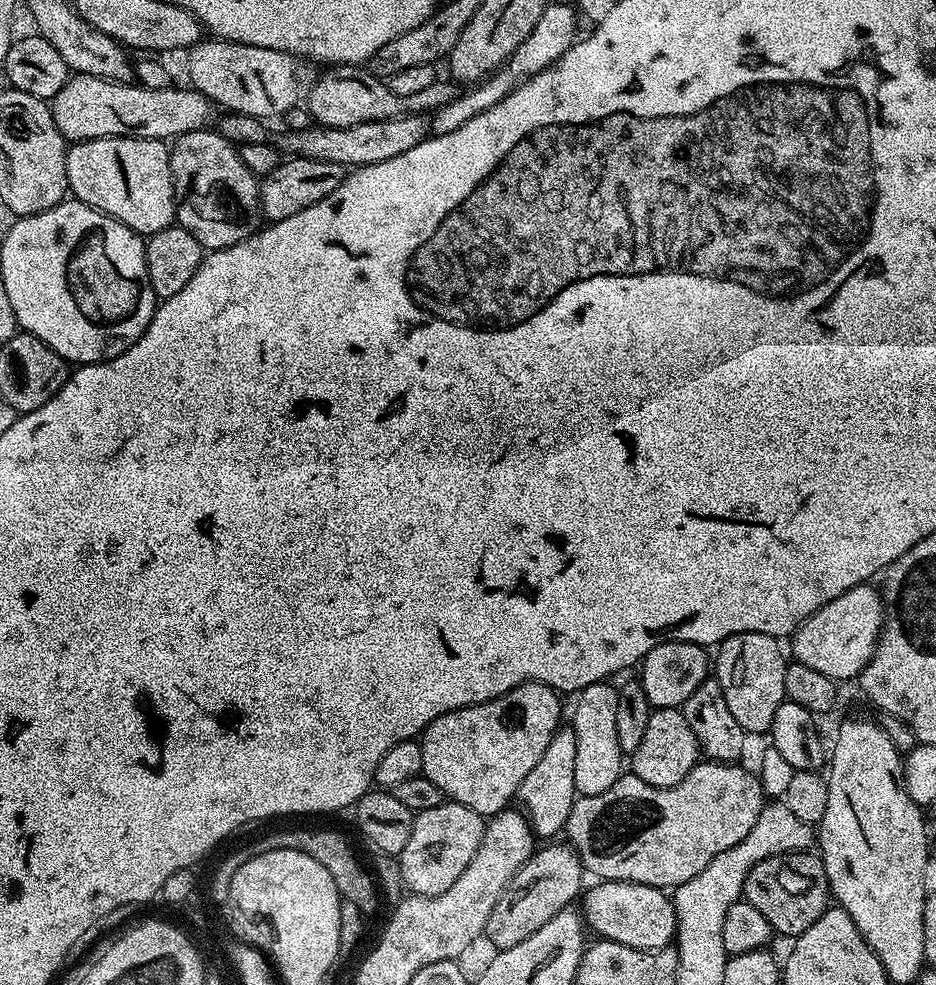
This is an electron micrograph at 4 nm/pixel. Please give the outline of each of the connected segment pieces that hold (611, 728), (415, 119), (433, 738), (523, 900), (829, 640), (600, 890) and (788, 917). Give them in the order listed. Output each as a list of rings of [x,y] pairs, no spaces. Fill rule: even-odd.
[[[601,682],[586,686],[575,697],[576,709],[572,712],[572,721],[570,727],[574,738],[576,739],[576,753],[574,754],[574,786],[580,796],[593,796],[602,794],[602,790],[610,790],[614,782],[622,775],[620,768],[620,759],[622,753],[618,746],[618,691],[615,687],[611,688],[611,683]]]
[[[405,114],[393,120],[362,122],[349,128],[325,128],[313,126],[289,131],[288,148],[293,157],[305,160],[321,160],[345,166],[363,166],[386,162],[419,148],[430,132],[430,124],[423,115]],[[352,164],[352,165],[351,165]]]
[[[529,680],[526,684],[519,684],[514,690],[510,690],[505,696],[501,696],[499,700],[487,700],[485,704],[474,704],[471,708],[459,708],[453,712],[442,714],[437,720],[430,722],[430,726],[424,729],[418,740],[422,750],[422,766],[424,767],[422,775],[430,778],[430,782],[434,782],[434,786],[438,786],[438,790],[442,790],[451,803],[466,806],[478,813],[479,816],[491,818],[497,812],[505,811],[511,805],[508,803],[511,800],[513,803],[514,797],[519,793],[520,783],[526,778],[526,774],[530,774],[530,770],[534,770],[534,765],[538,762],[538,758],[542,758],[542,754],[546,751],[546,746],[550,746],[550,740],[554,738],[561,727],[559,699],[561,700],[561,697],[555,688],[548,684],[540,684],[536,680]]]
[[[560,842],[545,843],[548,844],[545,848],[537,847],[532,857],[514,874],[502,899],[496,903],[490,921],[490,936],[492,932],[497,945],[518,946],[518,942],[530,938],[530,934],[534,934],[541,926],[546,926],[554,914],[569,907],[576,895],[576,899],[581,895],[585,887],[586,869],[580,862],[580,855],[571,844],[556,843]]]
[[[871,583],[854,586],[810,614],[790,637],[795,663],[810,666],[810,670],[818,670],[818,674],[837,682],[855,681],[876,653],[876,643],[884,630],[884,598],[872,587]]]
[[[628,880],[596,882],[590,888],[582,896],[582,915],[591,931],[593,928],[598,935],[613,940],[608,942],[613,945],[625,944],[636,952],[657,953],[667,949],[675,941],[678,927],[676,905],[665,889],[649,884],[631,884]]]
[[[804,850],[783,852],[758,862],[750,870],[744,883],[743,899],[747,900],[750,906],[754,906],[754,910],[758,910],[758,914],[762,914],[762,918],[766,918],[766,922],[770,922],[773,933],[780,935],[781,932],[782,935],[789,936],[789,938],[800,936],[810,926],[814,926],[814,922],[818,922],[821,914],[830,907],[830,889],[824,861],[815,851],[800,851]]]

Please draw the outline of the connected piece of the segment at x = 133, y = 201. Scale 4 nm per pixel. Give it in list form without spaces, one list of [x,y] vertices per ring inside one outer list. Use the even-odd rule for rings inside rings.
[[[133,136],[81,140],[67,149],[65,160],[68,191],[89,208],[113,216],[144,238],[173,227],[176,195],[170,170],[170,148],[165,141]]]

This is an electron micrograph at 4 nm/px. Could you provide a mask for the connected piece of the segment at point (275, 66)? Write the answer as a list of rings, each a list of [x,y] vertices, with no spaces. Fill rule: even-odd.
[[[207,40],[187,53],[188,76],[192,79],[189,80],[191,87],[211,100],[213,105],[220,107],[221,104],[225,113],[237,116],[280,118],[301,103],[306,84],[300,81],[297,57],[262,46],[236,44],[233,40]]]

